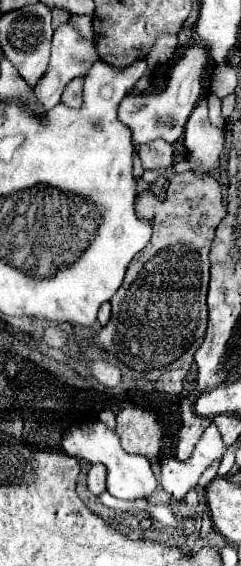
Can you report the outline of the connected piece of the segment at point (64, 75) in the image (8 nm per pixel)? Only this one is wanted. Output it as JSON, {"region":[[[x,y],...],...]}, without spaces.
{"region":[[[69,23],[61,25],[55,35],[53,35],[53,47],[51,47],[51,61],[49,67],[45,71],[45,75],[39,79],[39,83],[35,85],[35,95],[39,97],[39,103],[45,109],[53,109],[59,101],[61,101],[61,93],[65,89],[65,85],[75,79],[75,77],[85,77],[87,69],[91,67],[91,63],[95,63],[99,59],[99,55],[95,53],[95,45],[89,39],[83,39],[75,27],[71,27]]]}

